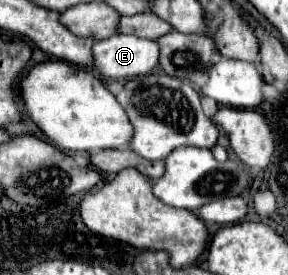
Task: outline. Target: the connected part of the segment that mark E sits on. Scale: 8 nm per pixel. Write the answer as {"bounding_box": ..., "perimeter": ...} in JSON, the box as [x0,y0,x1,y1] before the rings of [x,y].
{"bounding_box":[94,33,158,79],"perimeter":[[[118,33],[94,43],[94,67],[100,75],[110,79],[148,75],[158,65],[158,59],[158,43],[136,35]]]}

